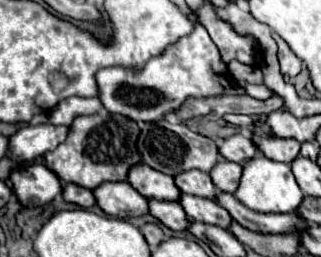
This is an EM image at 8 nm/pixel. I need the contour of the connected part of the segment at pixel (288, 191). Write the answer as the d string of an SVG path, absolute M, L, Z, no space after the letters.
M262 154L244 164L242 180L234 196L254 212L296 212L304 200L304 192L300 190L292 168L282 162L274 162Z

